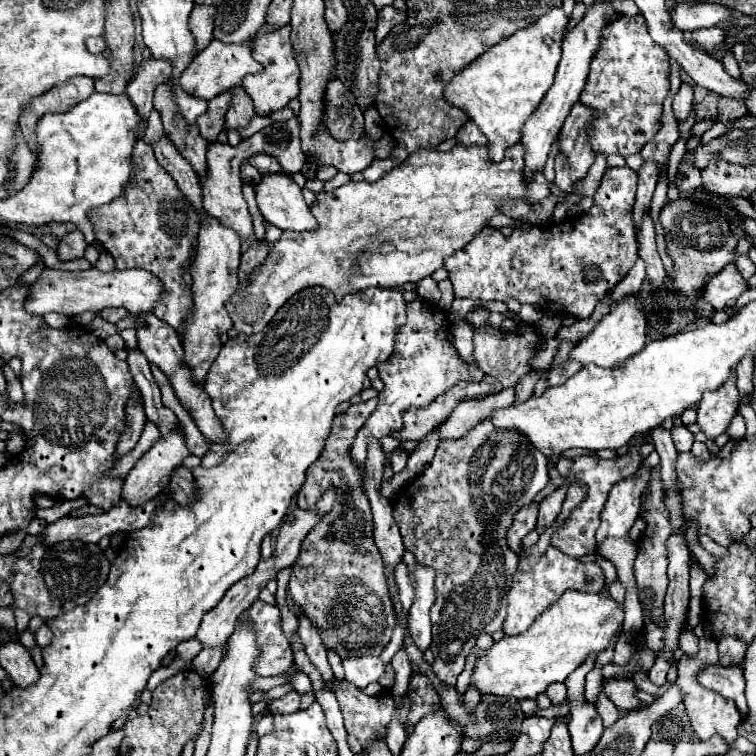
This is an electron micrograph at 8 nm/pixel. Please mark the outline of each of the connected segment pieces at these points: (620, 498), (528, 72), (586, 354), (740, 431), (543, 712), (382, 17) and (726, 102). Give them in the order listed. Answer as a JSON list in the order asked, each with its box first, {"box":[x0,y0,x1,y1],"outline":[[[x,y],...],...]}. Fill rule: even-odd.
[{"box":[596,464,650,542],"outline":[[[642,464],[634,476],[620,480],[610,490],[608,502],[600,514],[600,528],[596,530],[598,542],[608,536],[628,540],[628,532],[640,514],[640,498],[648,486],[648,478],[650,466]]]},{"box":[444,8,568,162],"outline":[[[554,8],[538,18],[538,22],[526,30],[518,30],[514,36],[492,46],[472,64],[454,76],[446,88],[444,98],[454,108],[460,108],[488,138],[488,158],[500,162],[508,146],[520,140],[520,128],[528,116],[538,108],[544,94],[552,86],[558,62],[562,32],[568,24],[562,8]],[[544,38],[552,38],[550,44]]]},{"box":[570,296,648,368],"outline":[[[628,296],[628,300],[620,300],[620,304],[616,304],[616,308],[612,308],[612,312],[608,312],[608,316],[600,324],[596,324],[596,328],[576,348],[572,348],[570,358],[580,362],[582,366],[590,362],[598,362],[598,366],[614,368],[644,348],[646,326],[648,320],[644,308],[640,306],[636,296]]]},{"box":[726,414,746,444],"outline":[[[736,414],[734,418],[732,419],[726,434],[728,436],[737,436],[734,438],[734,444],[738,443],[738,441],[741,439],[742,436],[745,436],[746,434],[746,426],[744,419],[740,414]]]},{"box":[533,702,570,718],"outline":[[[562,702],[558,705],[551,705],[547,709],[538,708],[533,716],[555,718],[558,716],[564,716],[570,713],[570,704],[568,702]]]},{"box":[376,8,406,42],"outline":[[[384,8],[384,10],[378,14],[376,40],[382,42],[384,36],[390,32],[390,28],[396,26],[396,24],[400,24],[404,18],[406,18],[406,12],[398,12],[398,10],[394,10],[394,8]]]},{"box":[717,97,748,122],"outline":[[[728,97],[720,98],[717,109],[719,122],[732,120],[734,118],[738,119],[748,112],[744,103],[741,104],[739,101]]]}]

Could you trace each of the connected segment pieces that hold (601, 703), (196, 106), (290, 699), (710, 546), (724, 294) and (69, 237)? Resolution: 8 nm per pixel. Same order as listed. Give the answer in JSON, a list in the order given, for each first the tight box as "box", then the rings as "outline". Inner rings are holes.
[{"box":[596,692,620,728],"outline":[[[600,692],[598,700],[596,700],[596,710],[598,710],[598,714],[600,714],[602,722],[604,722],[604,728],[612,726],[612,724],[614,724],[614,720],[616,720],[616,718],[620,718],[618,708],[616,708],[616,706],[614,706],[606,696],[604,696],[604,692]]]},{"box":[166,82,208,126],"outline":[[[166,82],[166,84],[172,88],[172,94],[174,94],[174,98],[176,98],[176,104],[178,104],[178,108],[180,108],[180,114],[182,114],[192,126],[196,126],[196,118],[206,112],[208,102],[186,94],[186,92],[180,90],[178,86],[172,86],[172,82]]]},{"box":[270,690,300,714],"outline":[[[290,690],[280,700],[270,702],[270,712],[272,714],[290,714],[290,712],[296,712],[298,708],[300,708],[300,694],[296,690]]]},{"box":[699,535,728,560],"outline":[[[702,535],[699,537],[699,543],[717,560],[722,559],[728,552],[727,549],[719,544],[716,544],[710,537]]]},{"box":[704,263,746,310],"outline":[[[734,263],[724,266],[722,272],[714,274],[704,286],[704,300],[712,304],[714,310],[732,308],[736,298],[746,290],[746,280],[740,276]]]},{"box":[56,230,86,262],"outline":[[[74,230],[70,234],[66,234],[58,248],[56,248],[56,254],[62,262],[68,262],[68,260],[74,260],[74,258],[82,258],[84,256],[84,250],[86,250],[86,242],[84,242],[84,236],[80,230]]]}]

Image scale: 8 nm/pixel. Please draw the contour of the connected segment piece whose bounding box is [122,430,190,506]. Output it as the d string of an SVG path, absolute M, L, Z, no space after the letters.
M176 430L170 432L166 436L162 436L138 462L136 466L130 470L130 474L124 478L124 488L122 488L122 500L136 506L136 504L146 504L148 500L152 500L156 494L160 494L166 484L168 484L168 476L170 472L182 464L182 460L190 456L186 444L184 444L184 432Z

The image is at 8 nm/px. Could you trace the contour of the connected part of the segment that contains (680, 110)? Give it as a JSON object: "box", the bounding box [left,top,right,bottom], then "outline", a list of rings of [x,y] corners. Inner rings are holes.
{"box":[672,82,694,120],"outline":[[[682,82],[680,90],[676,92],[674,102],[672,102],[672,106],[674,106],[674,116],[676,116],[678,120],[688,118],[688,114],[692,112],[692,98],[694,98],[692,86],[690,86],[688,82]]]}

